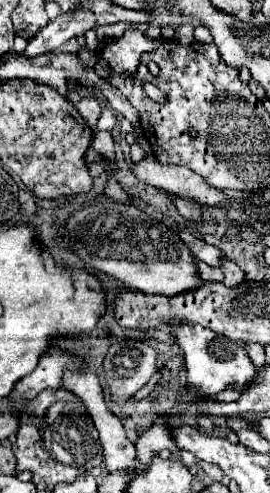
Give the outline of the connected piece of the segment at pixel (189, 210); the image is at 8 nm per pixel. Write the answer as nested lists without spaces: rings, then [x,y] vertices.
[[[172,197],[172,201],[184,219],[188,219],[188,221],[200,221],[202,219],[202,207],[198,207],[198,203],[192,203],[192,201],[186,201],[180,197]]]

